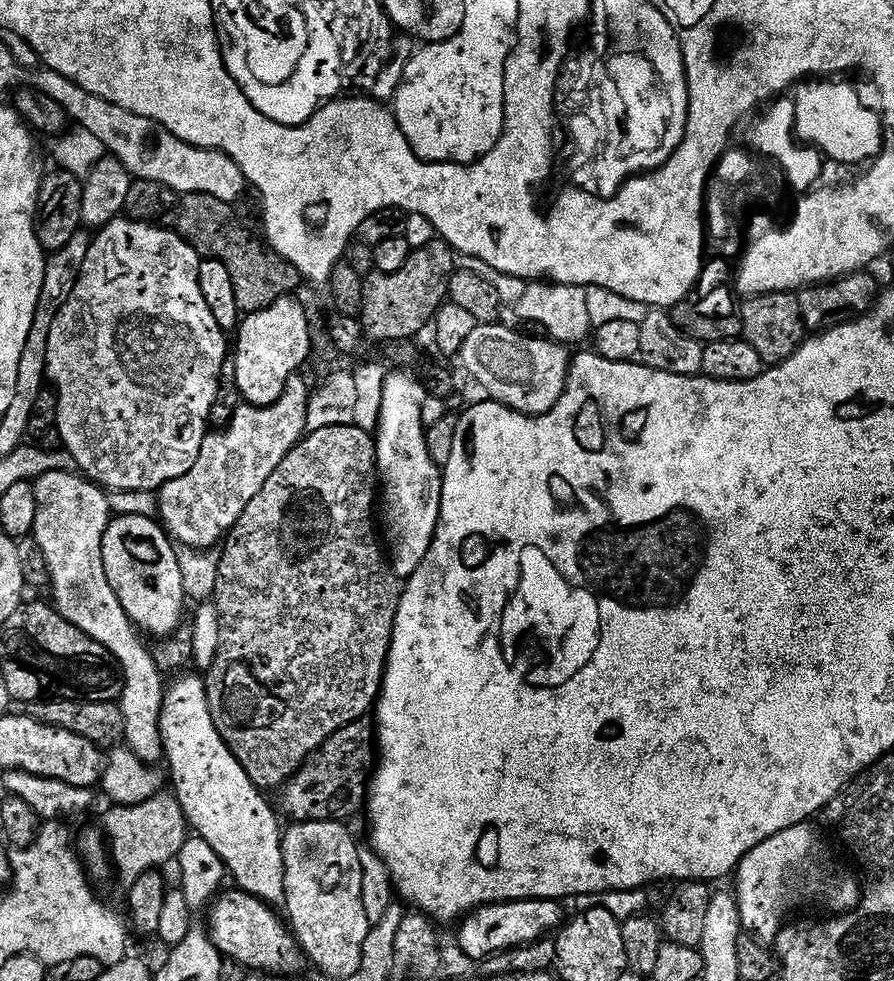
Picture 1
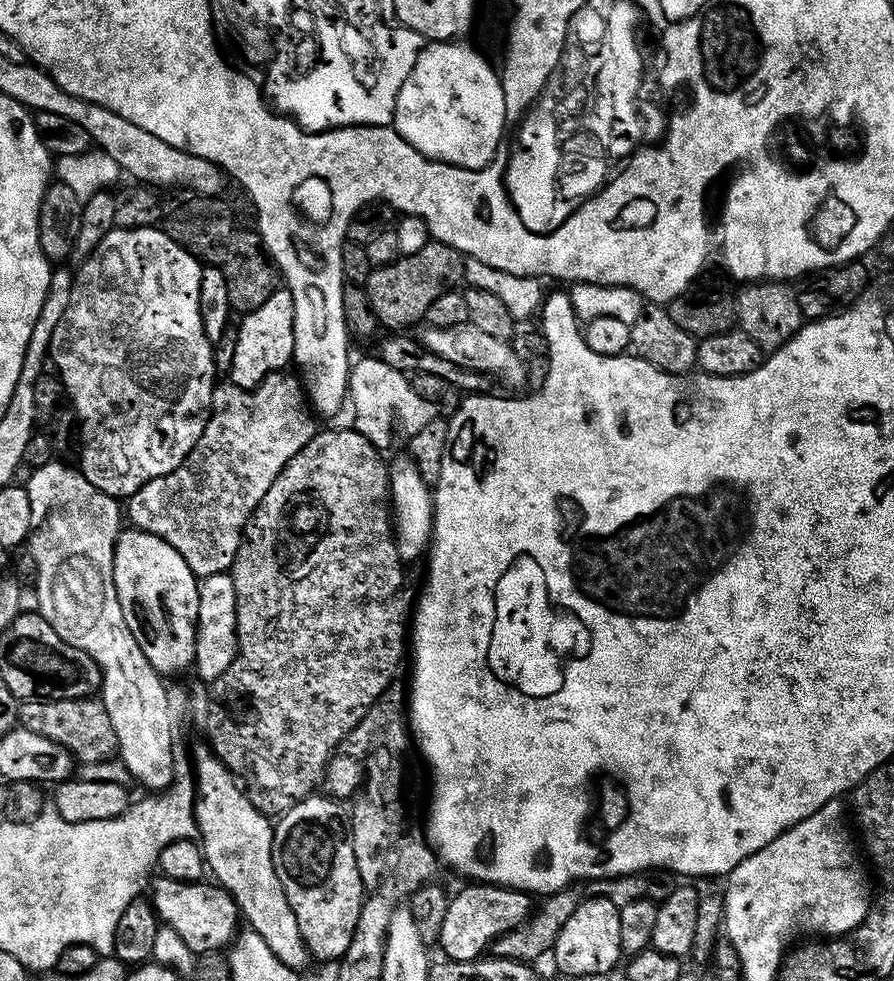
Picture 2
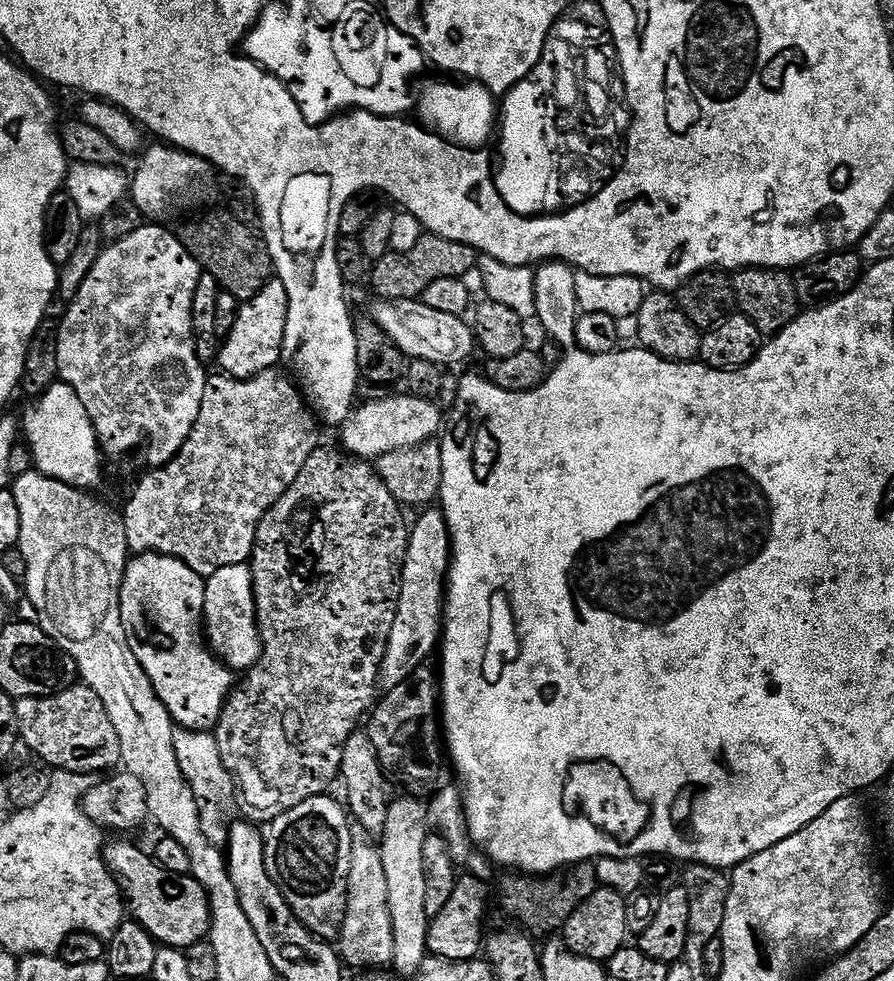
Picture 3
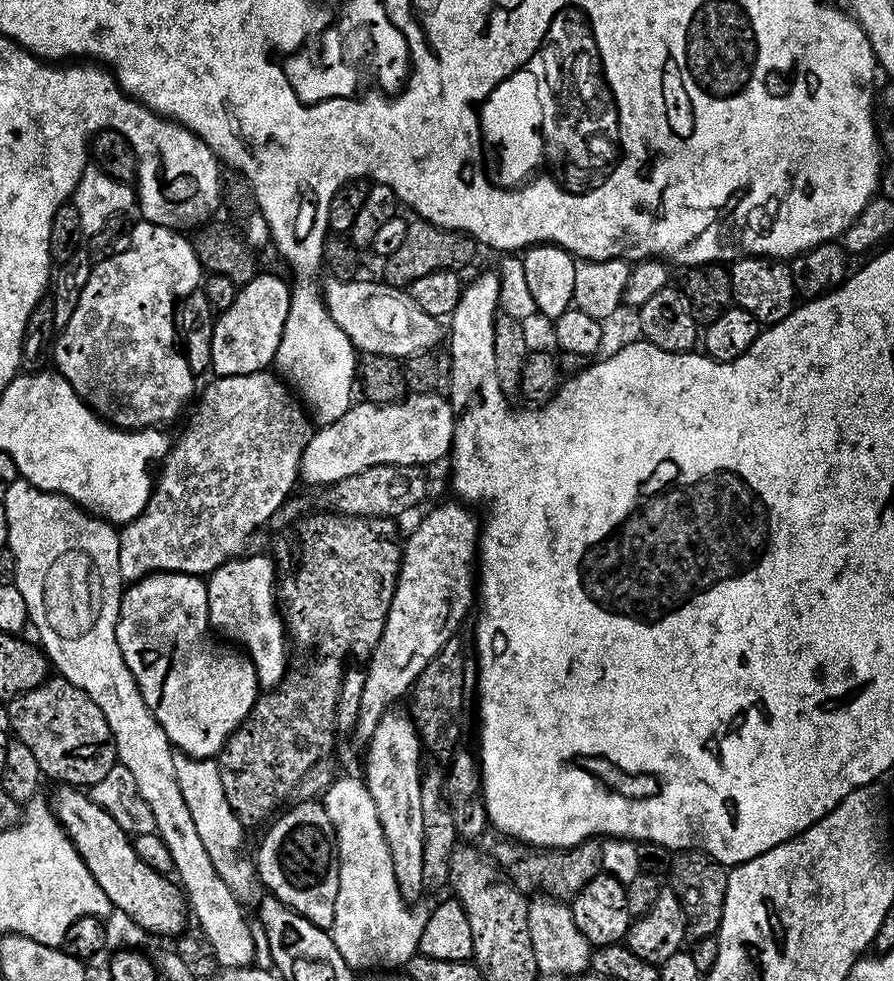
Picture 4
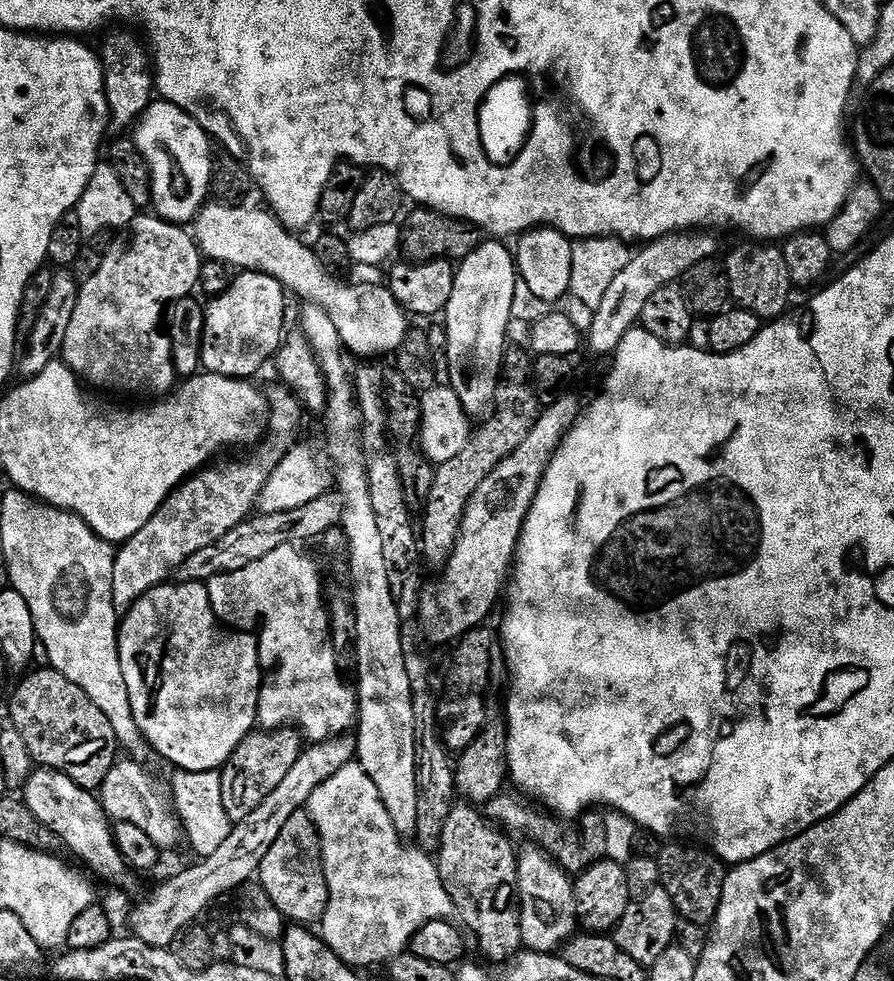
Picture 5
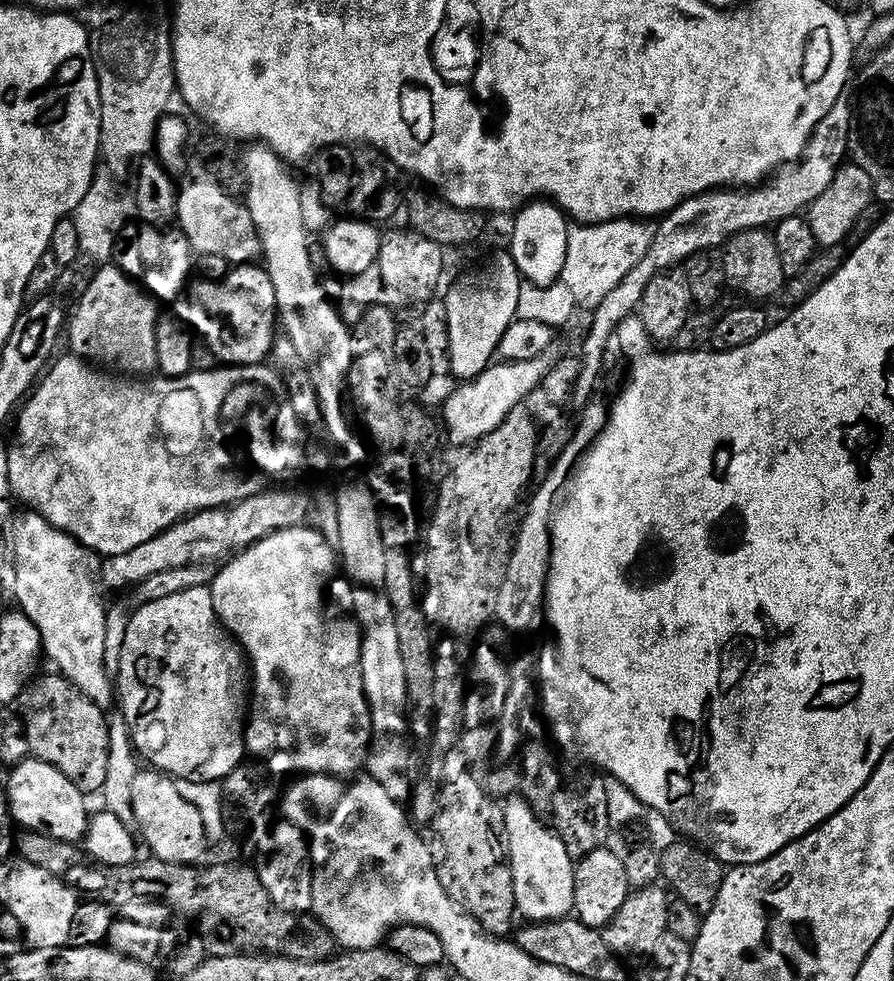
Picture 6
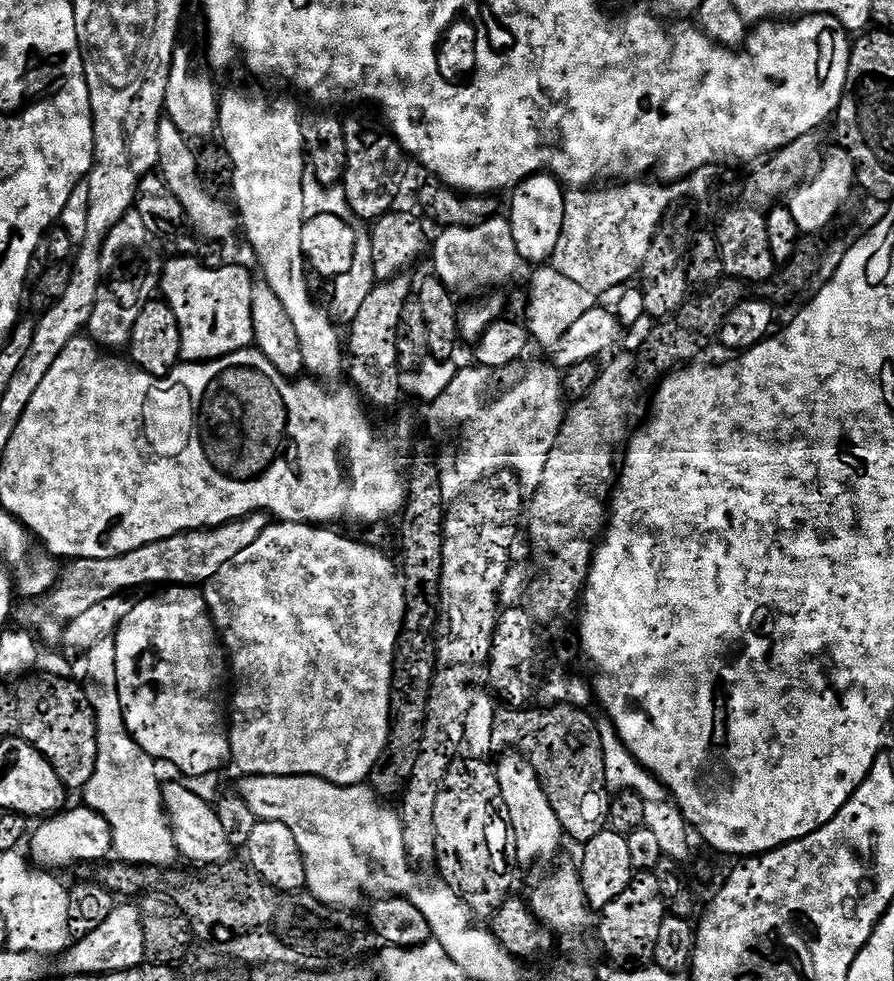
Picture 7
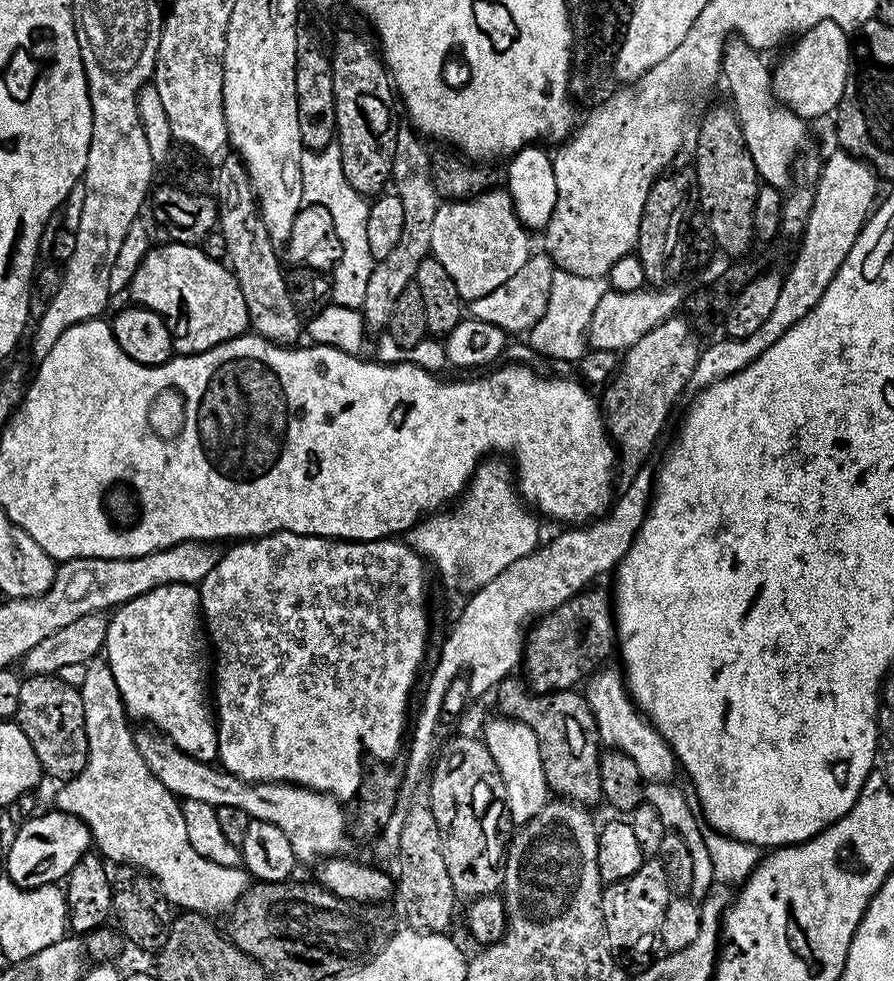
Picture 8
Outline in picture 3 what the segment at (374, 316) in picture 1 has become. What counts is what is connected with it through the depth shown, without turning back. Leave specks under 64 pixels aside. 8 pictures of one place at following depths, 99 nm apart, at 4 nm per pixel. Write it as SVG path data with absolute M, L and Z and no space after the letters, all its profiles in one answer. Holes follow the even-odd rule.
M424 234L412 249L405 253L389 251L370 268L370 284L380 300L415 300L423 297L426 286L438 278L465 279L468 271L477 267L476 249L450 238Z

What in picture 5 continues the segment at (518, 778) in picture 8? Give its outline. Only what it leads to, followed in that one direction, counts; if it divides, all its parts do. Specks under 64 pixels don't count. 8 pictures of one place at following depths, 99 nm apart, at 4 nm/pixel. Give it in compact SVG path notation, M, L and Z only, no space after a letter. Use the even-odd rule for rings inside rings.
M528 846L525 852L521 851L516 869L520 891L523 947L529 952L555 953L578 932L573 877L539 846Z

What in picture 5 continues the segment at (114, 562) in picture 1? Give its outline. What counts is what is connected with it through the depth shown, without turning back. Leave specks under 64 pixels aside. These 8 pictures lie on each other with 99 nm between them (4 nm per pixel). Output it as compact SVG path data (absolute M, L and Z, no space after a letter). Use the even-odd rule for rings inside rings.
M165 582L150 590L125 614L118 624L120 637L120 661L122 662L122 678L126 678L126 694L130 694L130 710L134 710L134 722L138 722L138 730L144 736L149 749L157 752L164 760L173 764L172 768L181 772L215 772L223 769L228 759L238 750L238 746L257 727L258 702L262 673L260 671L260 641L255 635L241 634L236 630L225 630L216 619L210 606L210 594L204 584L182 584Z

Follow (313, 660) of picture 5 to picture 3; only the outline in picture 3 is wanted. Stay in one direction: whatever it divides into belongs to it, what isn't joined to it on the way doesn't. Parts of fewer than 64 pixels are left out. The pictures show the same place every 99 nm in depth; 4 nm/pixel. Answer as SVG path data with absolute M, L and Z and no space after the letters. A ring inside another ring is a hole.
M248 564L222 566L222 570L205 579L204 631L212 655L233 673L247 673L260 660L260 628L256 625L256 599Z

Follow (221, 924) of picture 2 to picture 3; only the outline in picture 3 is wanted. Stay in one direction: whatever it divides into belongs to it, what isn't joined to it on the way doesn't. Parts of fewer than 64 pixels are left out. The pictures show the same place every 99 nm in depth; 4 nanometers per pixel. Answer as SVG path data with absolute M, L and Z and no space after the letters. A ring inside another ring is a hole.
M116 838L113 844L105 843L103 855L105 865L115 876L119 891L130 909L131 919L142 925L160 946L187 950L199 940L208 940L212 930L212 903L209 902L208 892L204 887L191 874L179 876L177 872L166 870L156 863L149 853L147 856L142 849L135 848L134 845L127 844L124 840L127 839Z

